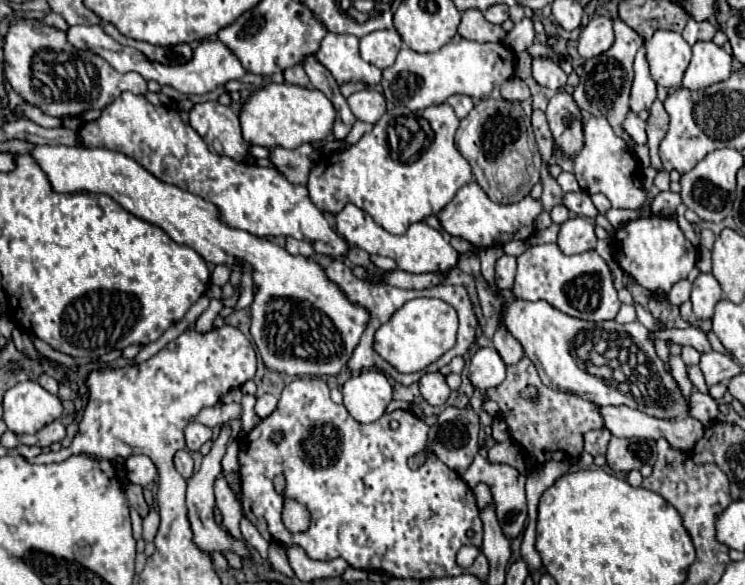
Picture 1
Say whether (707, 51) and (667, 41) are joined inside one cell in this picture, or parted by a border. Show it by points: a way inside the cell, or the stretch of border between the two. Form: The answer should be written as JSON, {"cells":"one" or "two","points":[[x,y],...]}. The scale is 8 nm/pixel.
{"cells":"two","points":[[681,87],[684,74],[686,73],[688,66],[690,65],[690,60],[692,57],[691,47]]}

